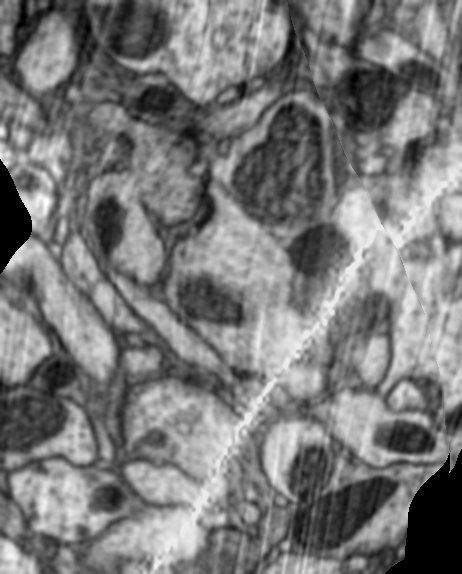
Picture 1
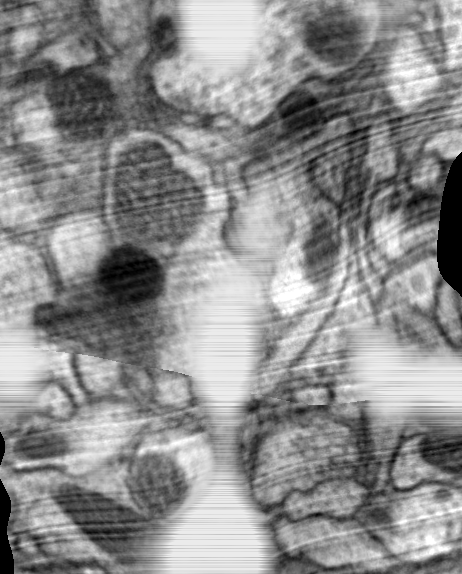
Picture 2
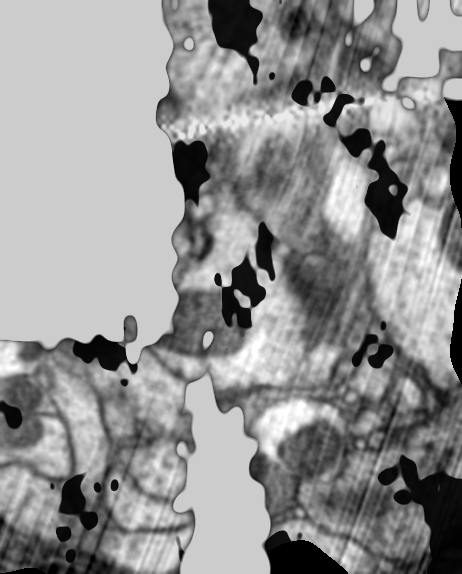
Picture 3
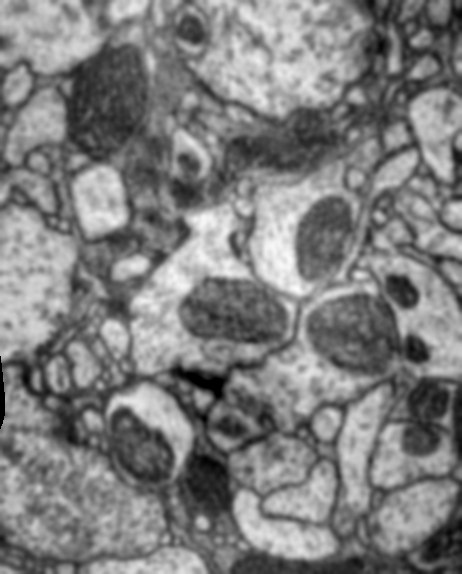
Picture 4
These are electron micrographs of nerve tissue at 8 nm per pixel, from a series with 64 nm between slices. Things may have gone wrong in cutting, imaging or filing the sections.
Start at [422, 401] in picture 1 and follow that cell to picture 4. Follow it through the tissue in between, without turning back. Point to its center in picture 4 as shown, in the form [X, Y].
[57, 376]

